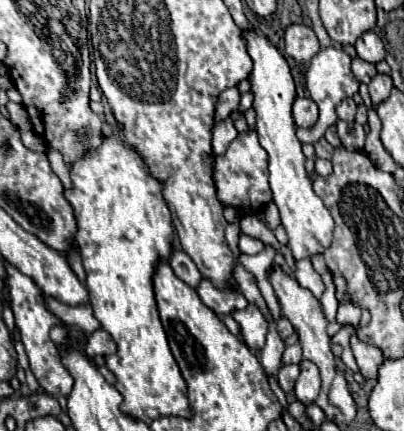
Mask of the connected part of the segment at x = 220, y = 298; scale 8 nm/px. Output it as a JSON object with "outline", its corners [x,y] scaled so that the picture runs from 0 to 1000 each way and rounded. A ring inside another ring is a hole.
{"outline":[[[512,647],[498,652],[493,671],[488,671],[498,698],[527,717],[537,731],[567,731],[582,717],[606,717],[616,703],[597,680],[582,675],[537,675],[537,666],[527,666],[527,657],[517,657]]]}

